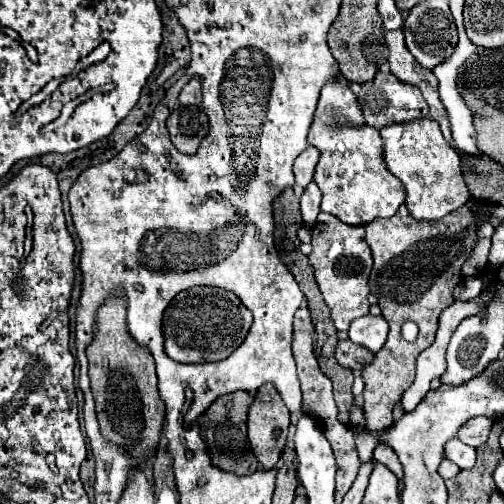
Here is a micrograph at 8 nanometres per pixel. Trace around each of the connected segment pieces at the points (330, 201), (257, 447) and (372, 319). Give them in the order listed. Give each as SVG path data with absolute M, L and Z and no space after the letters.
M339 78L325 82L321 88L307 142L321 152L313 180L323 192L323 212L337 216L345 224L365 226L377 218L391 218L405 202L405 188L401 186L401 180L385 166L379 132L365 124L357 96Z
M263 384L249 408L247 436L253 454L265 470L277 466L287 442L289 424L289 410L277 394L275 386Z
M365 314L357 320L351 322L351 328L349 328L349 338L355 342L355 344L361 344L365 346L369 352L377 354L383 344L385 344L385 338L387 338L387 320L383 316L371 316L371 314Z

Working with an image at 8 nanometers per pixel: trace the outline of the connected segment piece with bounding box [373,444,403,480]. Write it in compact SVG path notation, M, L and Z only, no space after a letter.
M379 444L379 446L375 448L375 452L373 452L373 458L375 458L377 462L385 464L399 480L403 480L403 466L401 466L397 454L395 454L389 446L381 446L381 444Z

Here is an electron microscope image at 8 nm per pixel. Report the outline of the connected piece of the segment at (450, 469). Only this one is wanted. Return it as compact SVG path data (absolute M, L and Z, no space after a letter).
M444 458L438 468L438 473L444 479L455 477L460 472L460 468L449 459Z

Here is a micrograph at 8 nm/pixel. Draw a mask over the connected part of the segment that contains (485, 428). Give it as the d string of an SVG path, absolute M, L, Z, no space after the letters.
M487 416L471 418L469 422L465 422L465 426L461 426L461 430L457 432L457 438L473 448L479 448L479 446L483 446L483 442L489 436L491 424L493 424L493 420Z

